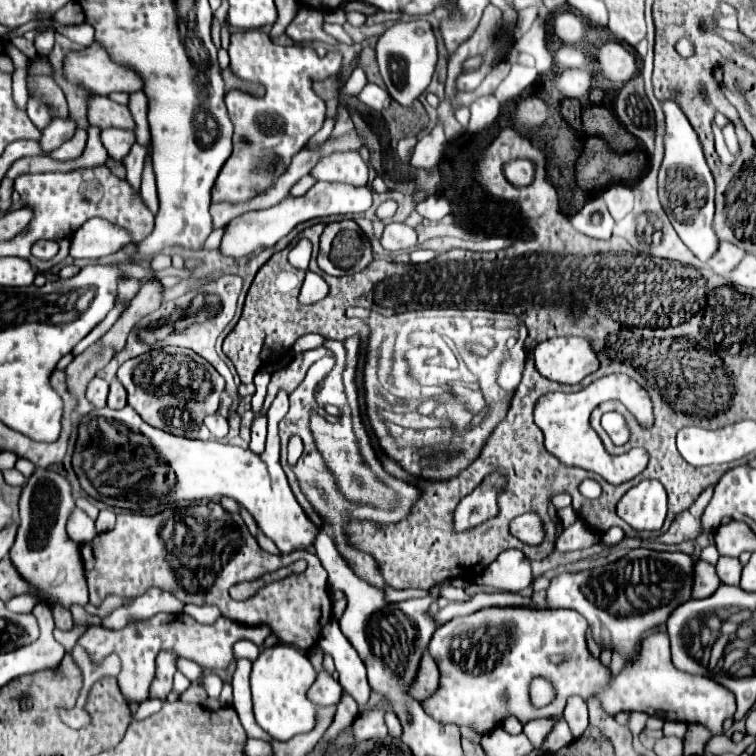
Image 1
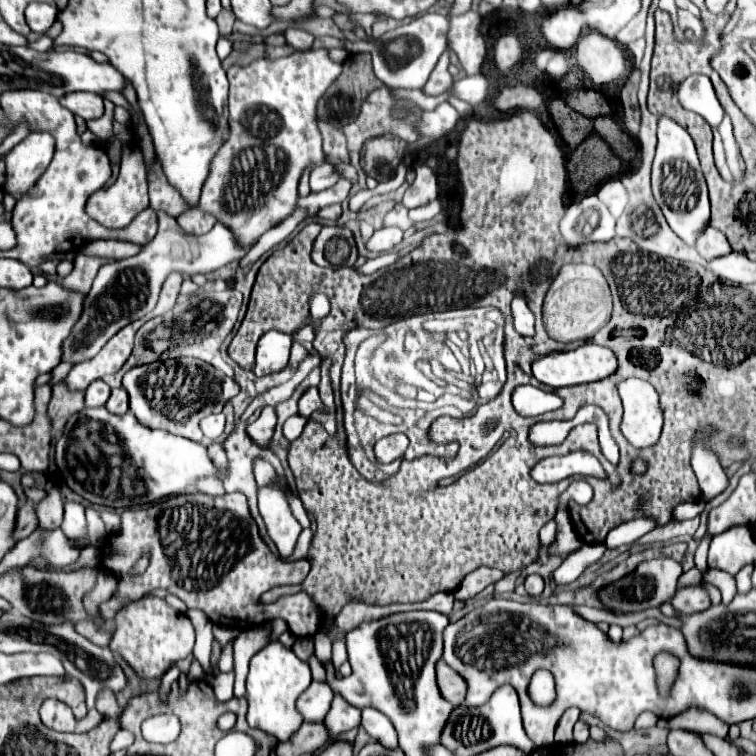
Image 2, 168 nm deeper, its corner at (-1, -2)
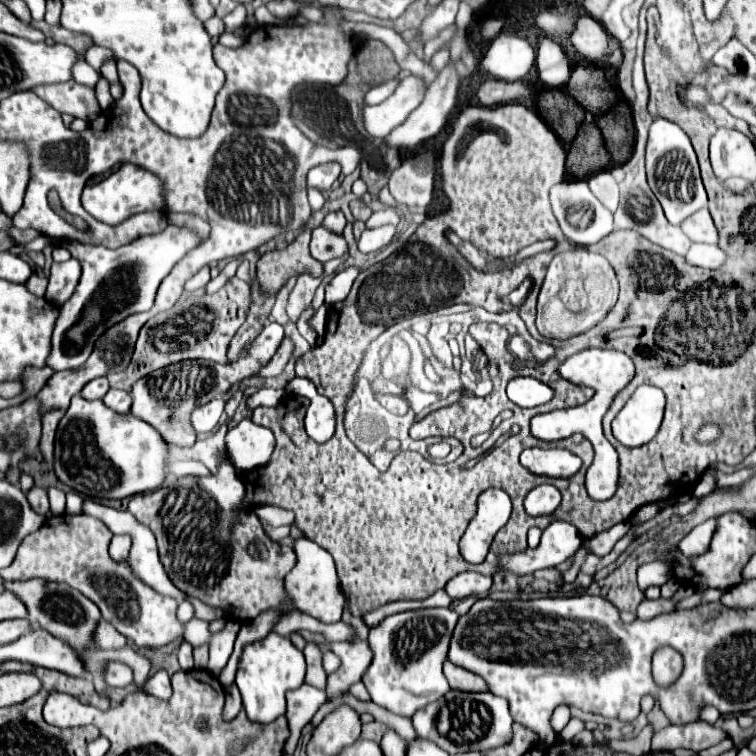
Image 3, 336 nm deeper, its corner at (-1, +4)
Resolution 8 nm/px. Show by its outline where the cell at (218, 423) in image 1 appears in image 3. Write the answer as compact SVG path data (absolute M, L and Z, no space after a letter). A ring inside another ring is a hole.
M214 398L214 400L198 406L198 408L192 412L192 416L190 416L190 422L192 422L194 430L196 430L198 434L208 434L208 432L212 432L212 430L218 426L218 420L220 420L220 416L222 416L222 412L224 412L224 404L226 404L226 402L224 402L222 398Z

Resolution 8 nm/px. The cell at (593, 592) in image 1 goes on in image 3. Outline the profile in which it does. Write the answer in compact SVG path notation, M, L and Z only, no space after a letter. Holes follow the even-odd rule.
M648 562L648 564L638 566L638 570L636 570L636 578L638 578L640 590L646 590L652 584L662 586L664 582L670 580L670 576L672 576L670 566L662 564L662 562Z

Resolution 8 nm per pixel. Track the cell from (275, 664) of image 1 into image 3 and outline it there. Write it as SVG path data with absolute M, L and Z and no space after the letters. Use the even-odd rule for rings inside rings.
M272 632L264 640L246 644L238 662L238 672L234 682L242 694L242 702L248 718L266 724L270 720L276 720L280 714L284 714L286 712L284 694L286 690L302 686L304 674L306 674L304 654L290 642L290 638Z

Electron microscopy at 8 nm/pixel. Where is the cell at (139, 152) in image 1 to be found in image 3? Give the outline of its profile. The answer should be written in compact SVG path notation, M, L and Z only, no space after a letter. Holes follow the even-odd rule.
M122 164L116 172L112 172L106 180L94 184L94 186L88 186L84 188L82 192L82 206L100 222L104 224L118 224L118 222L124 222L126 218L130 218L132 214L138 214L138 212L150 212L150 210L164 210L164 186L162 186L162 180L136 166L136 164Z

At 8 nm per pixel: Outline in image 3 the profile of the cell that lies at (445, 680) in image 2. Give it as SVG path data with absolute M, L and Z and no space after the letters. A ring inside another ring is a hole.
M452 662L444 664L444 674L450 682L450 688L454 688L454 690L464 690L464 692L486 692L488 690L488 684L484 682L484 678L480 678L460 666L454 666Z

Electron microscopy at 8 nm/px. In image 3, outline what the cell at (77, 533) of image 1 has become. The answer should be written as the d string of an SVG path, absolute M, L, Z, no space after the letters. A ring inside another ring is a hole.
M70 490L66 494L66 512L68 514L78 514L80 512L80 506L82 506L82 496L75 490Z

